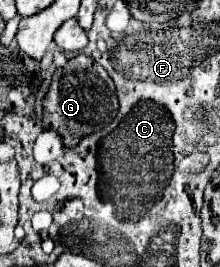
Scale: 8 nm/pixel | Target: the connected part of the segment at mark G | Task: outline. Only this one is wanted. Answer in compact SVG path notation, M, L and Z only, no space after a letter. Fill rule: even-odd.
M78 54L70 58L62 68L56 68L52 76L52 84L44 94L44 116L42 126L46 130L54 130L60 134L64 148L74 148L84 136L102 130L110 124L118 112L116 86L108 72L90 56Z

